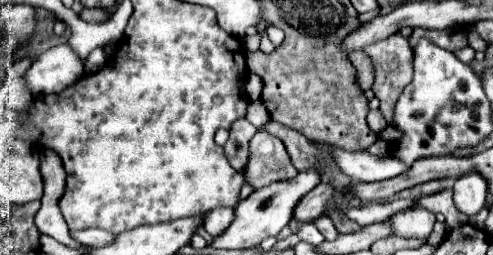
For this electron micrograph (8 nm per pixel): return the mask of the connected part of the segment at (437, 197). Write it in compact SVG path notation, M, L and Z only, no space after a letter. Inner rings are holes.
M450 188L414 200L412 208L424 208L424 210L434 212L434 214L438 214L438 212L444 214L446 220L448 220L448 228L458 228L458 226L462 226L462 224L468 222L468 216L462 216L458 212L458 208L454 206L454 202L452 202L452 190Z

